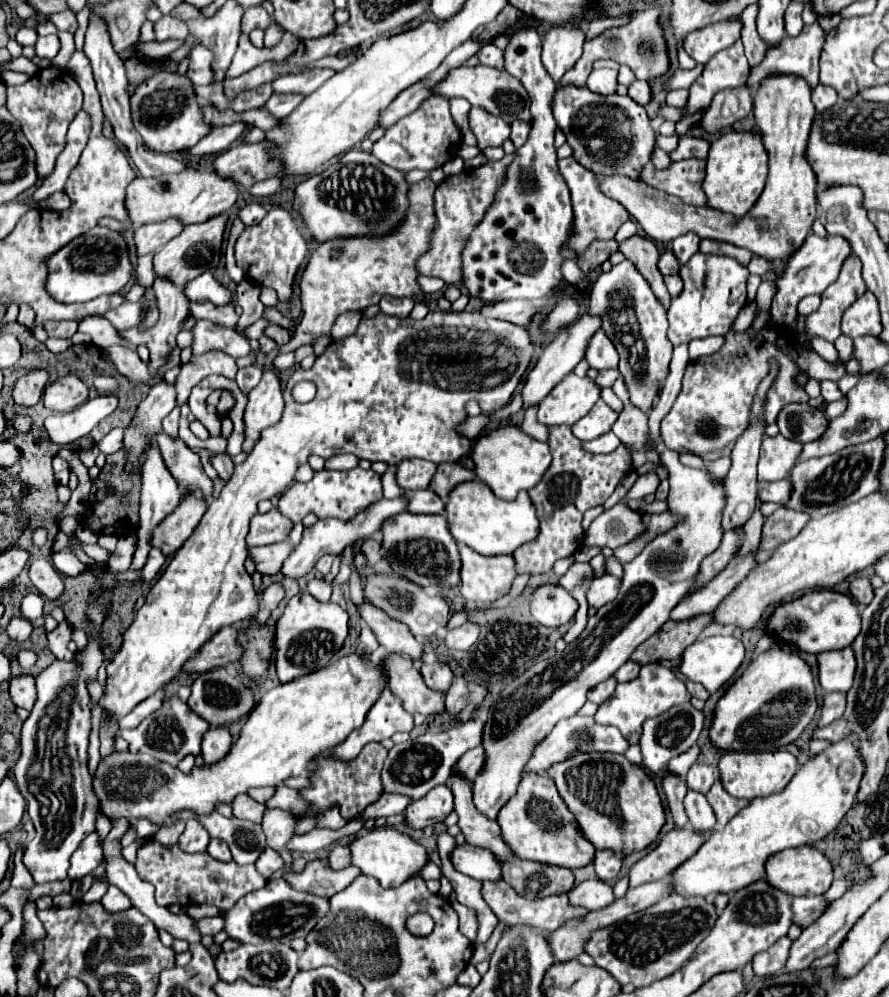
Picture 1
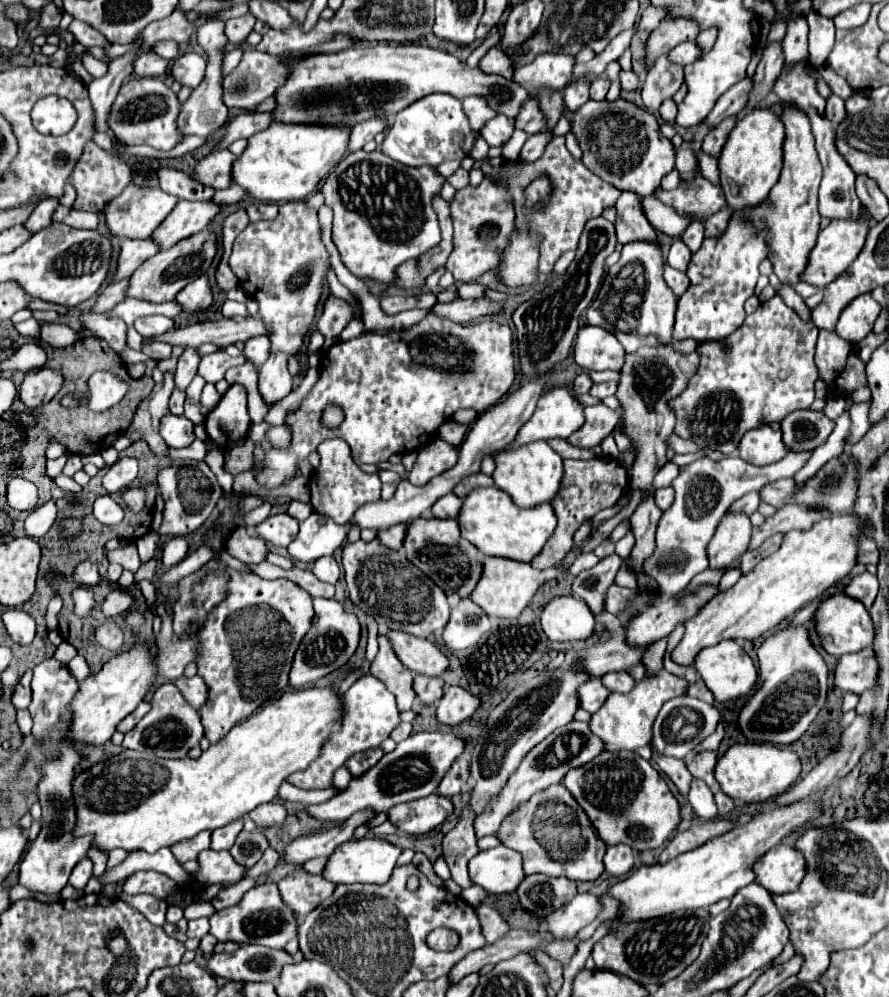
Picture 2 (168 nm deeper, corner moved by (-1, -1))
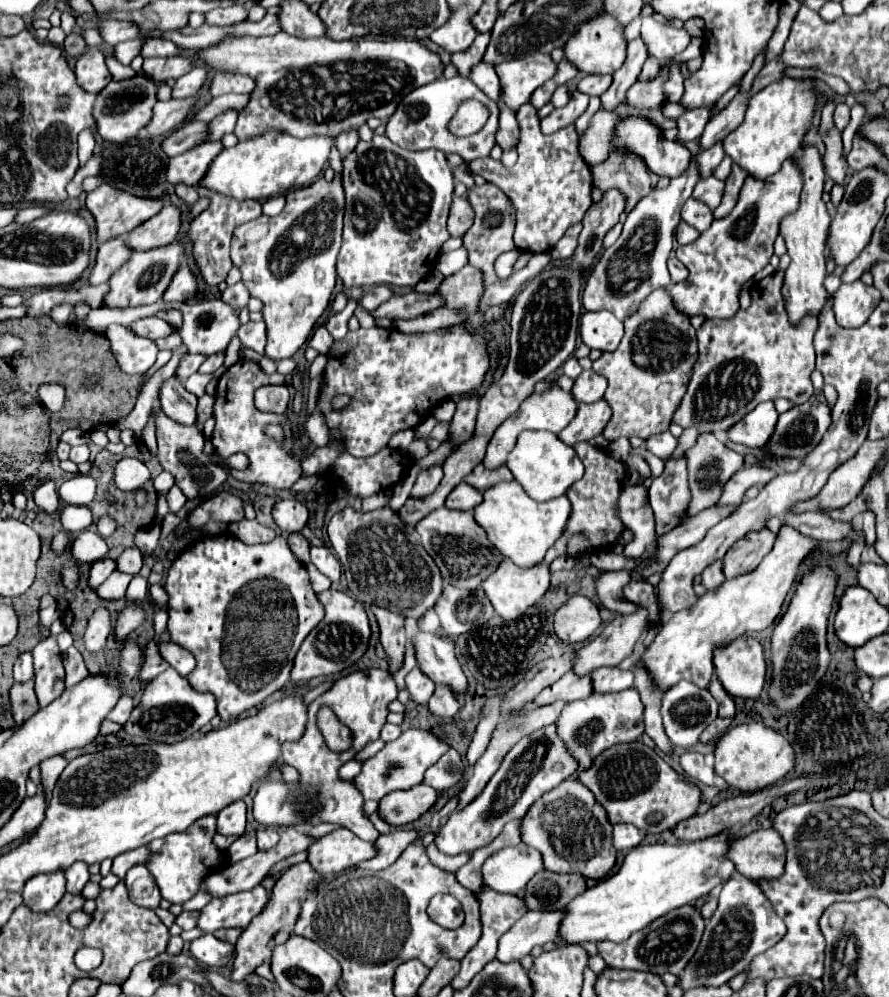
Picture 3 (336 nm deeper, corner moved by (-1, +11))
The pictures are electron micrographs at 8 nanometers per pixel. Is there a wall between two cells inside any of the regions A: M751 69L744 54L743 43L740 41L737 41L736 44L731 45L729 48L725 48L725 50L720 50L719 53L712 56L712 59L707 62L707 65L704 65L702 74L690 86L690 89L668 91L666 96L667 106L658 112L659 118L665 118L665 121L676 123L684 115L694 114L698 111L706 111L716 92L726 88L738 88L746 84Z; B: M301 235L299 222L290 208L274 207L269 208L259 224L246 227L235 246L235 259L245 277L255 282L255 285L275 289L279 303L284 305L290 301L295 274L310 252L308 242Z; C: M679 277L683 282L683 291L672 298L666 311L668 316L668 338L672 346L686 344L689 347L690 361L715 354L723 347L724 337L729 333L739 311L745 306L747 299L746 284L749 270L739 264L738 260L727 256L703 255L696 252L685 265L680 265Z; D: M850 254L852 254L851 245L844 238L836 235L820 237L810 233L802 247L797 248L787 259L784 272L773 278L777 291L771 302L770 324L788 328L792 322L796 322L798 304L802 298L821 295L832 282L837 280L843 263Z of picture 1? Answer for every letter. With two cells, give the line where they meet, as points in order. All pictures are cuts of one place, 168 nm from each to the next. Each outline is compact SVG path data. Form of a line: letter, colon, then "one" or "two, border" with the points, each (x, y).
A: two, border (690, 89), (687, 103), (683, 108), (667, 105)
B: one
C: two, border (724, 336), (712, 335), (705, 338), (695, 338), (688, 345)
D: one

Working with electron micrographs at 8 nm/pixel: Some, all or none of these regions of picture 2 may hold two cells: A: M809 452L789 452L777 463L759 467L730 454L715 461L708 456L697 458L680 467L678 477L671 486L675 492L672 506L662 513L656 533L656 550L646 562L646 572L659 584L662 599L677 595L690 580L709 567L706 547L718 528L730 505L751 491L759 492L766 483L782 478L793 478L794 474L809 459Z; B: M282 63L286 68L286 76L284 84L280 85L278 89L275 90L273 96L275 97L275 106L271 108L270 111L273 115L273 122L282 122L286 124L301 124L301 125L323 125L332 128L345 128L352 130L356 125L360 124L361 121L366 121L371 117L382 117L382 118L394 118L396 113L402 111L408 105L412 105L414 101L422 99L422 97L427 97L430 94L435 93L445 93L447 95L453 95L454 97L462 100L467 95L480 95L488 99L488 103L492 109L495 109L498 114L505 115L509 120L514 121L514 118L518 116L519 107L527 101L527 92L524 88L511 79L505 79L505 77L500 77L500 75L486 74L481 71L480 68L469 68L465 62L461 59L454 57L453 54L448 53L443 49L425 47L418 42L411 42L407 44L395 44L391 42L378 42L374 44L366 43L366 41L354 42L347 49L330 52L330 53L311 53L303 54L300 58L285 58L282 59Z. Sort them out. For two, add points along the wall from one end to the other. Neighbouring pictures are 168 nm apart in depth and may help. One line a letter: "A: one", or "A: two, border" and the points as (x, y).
A: one
B: one

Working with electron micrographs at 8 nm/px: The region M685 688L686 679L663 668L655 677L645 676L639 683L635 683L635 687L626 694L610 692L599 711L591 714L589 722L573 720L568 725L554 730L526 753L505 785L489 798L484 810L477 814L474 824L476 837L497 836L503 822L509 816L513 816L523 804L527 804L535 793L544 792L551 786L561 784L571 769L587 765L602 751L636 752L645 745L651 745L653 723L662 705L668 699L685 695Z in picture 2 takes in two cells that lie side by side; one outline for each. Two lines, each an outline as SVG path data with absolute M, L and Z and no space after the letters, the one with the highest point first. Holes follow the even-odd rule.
M663 668L655 677L645 676L626 694L612 693L599 711L591 714L588 726L592 734L599 737L606 751L637 751L645 745L651 745L653 723L665 701L685 695L686 679L674 675Z
M573 720L568 725L554 730L551 735L545 737L526 753L520 765L510 774L510 778L505 782L505 785L501 786L497 794L493 794L489 798L484 810L477 814L474 824L476 837L497 836L503 822L509 816L513 816L523 804L527 804L529 799L535 796L535 793L544 792L551 786L561 784L564 776L571 769L587 765L602 751L605 751L604 745L601 744L596 734L592 734L588 722Z

